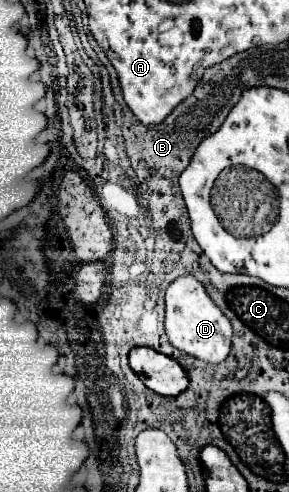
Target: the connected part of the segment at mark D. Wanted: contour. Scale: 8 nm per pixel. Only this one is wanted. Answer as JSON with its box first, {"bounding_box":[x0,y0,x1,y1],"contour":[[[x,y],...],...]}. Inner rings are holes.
{"bounding_box":[166,275,232,365],"contour":[[[192,275],[178,277],[166,289],[166,335],[180,351],[214,365],[222,363],[232,347],[230,319],[226,319],[226,315],[206,293],[204,285]]]}

